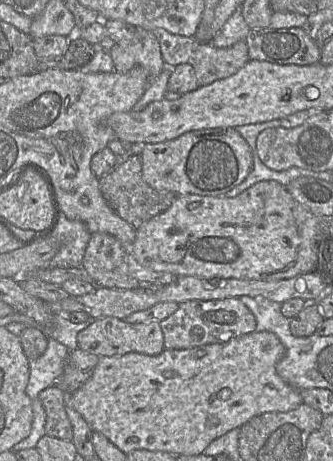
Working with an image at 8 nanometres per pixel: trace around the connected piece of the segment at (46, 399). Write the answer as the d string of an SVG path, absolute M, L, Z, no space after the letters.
M54 384L42 390L39 399L46 413L45 435L71 441L73 429L66 413L65 392Z

